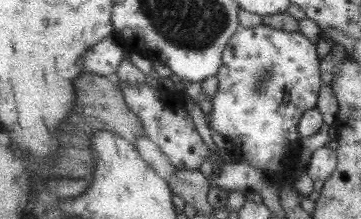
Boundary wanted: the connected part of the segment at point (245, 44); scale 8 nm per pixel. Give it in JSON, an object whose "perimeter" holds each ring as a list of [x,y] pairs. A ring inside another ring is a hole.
{"perimeter":[[[260,25],[239,28],[229,40],[223,54],[224,64],[219,70],[219,89],[212,97],[212,112],[208,126],[231,141],[237,156],[243,156],[252,166],[263,170],[273,181],[285,185],[288,178],[295,180],[294,164],[300,156],[299,124],[308,110],[318,106],[318,94],[322,90],[320,62],[316,43],[310,42],[300,31],[290,32]]]}

